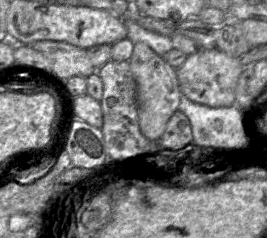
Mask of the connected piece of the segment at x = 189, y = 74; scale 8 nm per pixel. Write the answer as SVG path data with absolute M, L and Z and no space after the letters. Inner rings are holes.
M202 49L188 55L186 61L176 69L181 93L191 101L209 107L229 107L234 104L235 89L242 71L239 58L214 49Z

